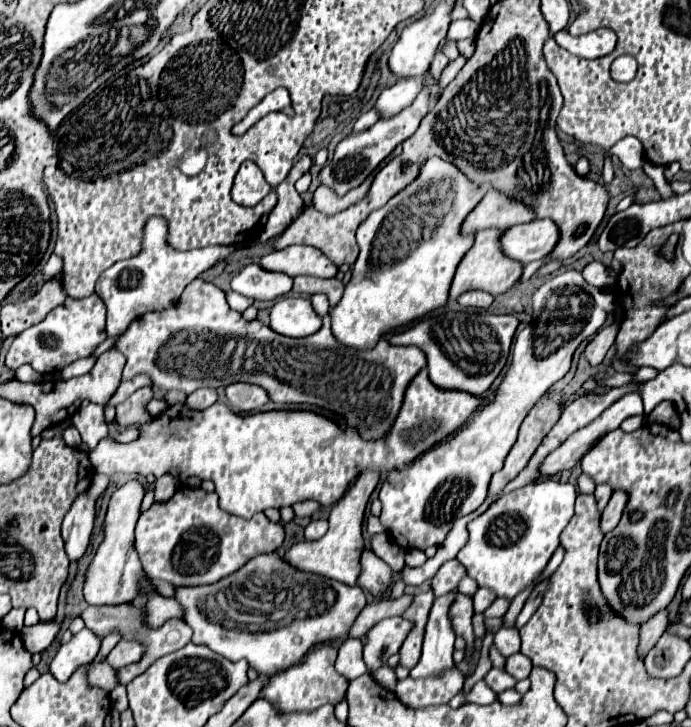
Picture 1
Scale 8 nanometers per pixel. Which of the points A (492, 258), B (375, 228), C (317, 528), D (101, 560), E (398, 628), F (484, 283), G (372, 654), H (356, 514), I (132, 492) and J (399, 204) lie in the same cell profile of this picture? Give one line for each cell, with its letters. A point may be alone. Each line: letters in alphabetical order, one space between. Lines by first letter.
A F
B J
C
D I
E G
H

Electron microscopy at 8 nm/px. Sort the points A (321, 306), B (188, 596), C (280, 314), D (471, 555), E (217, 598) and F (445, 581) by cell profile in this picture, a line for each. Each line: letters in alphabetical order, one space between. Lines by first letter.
A
B E
C
D
F

